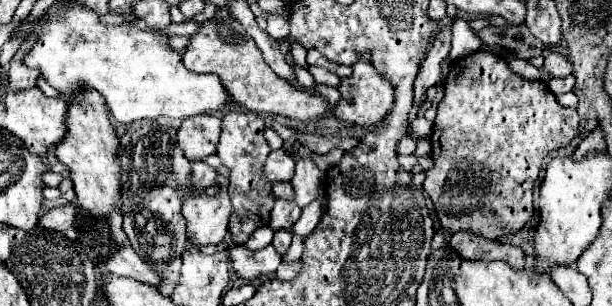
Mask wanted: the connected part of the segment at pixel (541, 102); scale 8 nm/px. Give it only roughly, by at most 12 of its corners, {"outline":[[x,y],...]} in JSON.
{"outline":[[453,60],[423,190],[445,230],[533,216],[579,130],[547,84]]}

